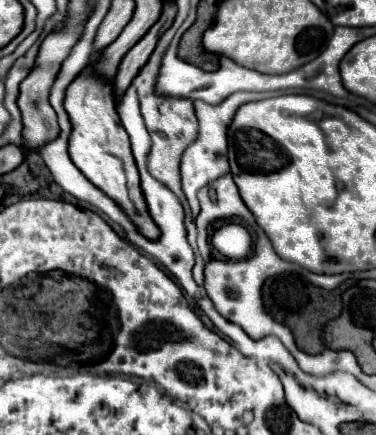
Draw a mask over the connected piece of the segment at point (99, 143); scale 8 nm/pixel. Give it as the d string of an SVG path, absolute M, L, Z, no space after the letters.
M86 68L70 86L66 92L64 108L72 122L72 134L70 134L70 158L78 166L78 170L102 192L106 192L132 220L132 224L138 228L138 232L148 240L158 240L160 230L154 224L146 200L142 196L140 188L140 176L136 162L132 158L130 140L124 132L124 126L120 124L116 104L114 104L114 90L110 82L98 80L90 68Z

